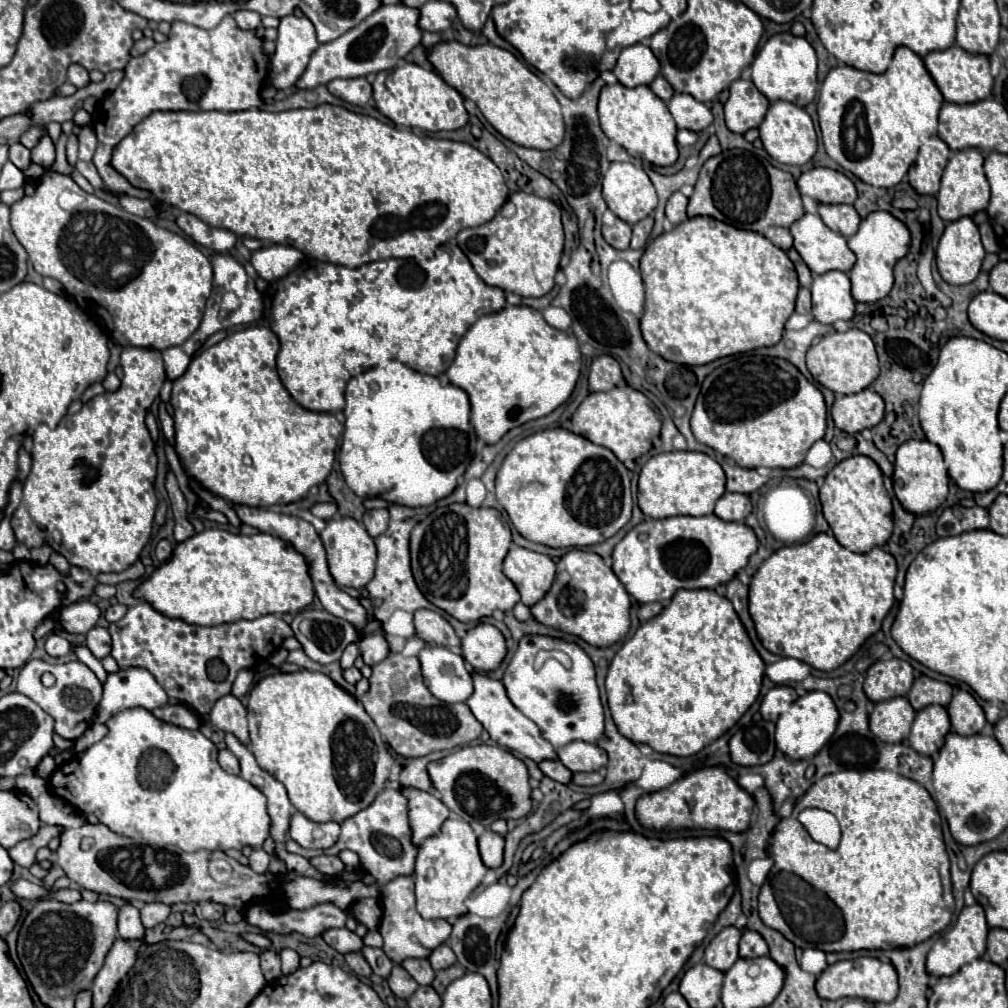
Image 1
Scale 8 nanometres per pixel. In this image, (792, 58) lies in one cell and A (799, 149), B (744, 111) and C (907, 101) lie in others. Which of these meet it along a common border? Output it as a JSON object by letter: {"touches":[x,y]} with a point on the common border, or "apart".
{"A":{"touches":[789,101]},"B":{"touches":[758,89]},"C":{"touches":[817,92]}}

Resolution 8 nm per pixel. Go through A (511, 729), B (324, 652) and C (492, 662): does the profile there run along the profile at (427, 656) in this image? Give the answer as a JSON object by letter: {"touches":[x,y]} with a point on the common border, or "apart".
{"A":{"touches":[471,685]},"B":"apart","C":{"touches":[465,661]}}

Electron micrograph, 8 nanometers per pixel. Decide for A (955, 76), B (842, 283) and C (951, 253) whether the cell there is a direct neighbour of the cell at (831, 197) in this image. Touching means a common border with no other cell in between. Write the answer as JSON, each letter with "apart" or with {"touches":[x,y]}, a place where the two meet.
{"A":"apart","B":"apart","C":"apart"}

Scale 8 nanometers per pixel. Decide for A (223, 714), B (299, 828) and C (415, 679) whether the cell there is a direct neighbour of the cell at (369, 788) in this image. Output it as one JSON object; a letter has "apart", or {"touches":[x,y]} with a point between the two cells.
{"A":{"touches":[247,723]},"B":{"touches":[315,820]},"C":{"touches":[373,721]}}

